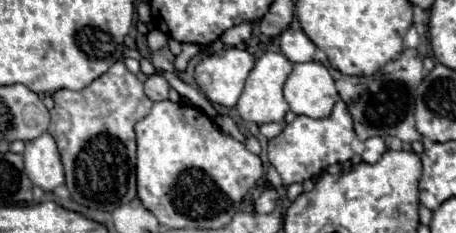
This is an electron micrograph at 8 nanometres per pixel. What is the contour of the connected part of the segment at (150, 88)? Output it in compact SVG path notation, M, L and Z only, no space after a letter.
M159 74L147 76L147 80L145 80L145 94L153 102L167 100L167 96L169 96L169 82L163 76L159 76Z

